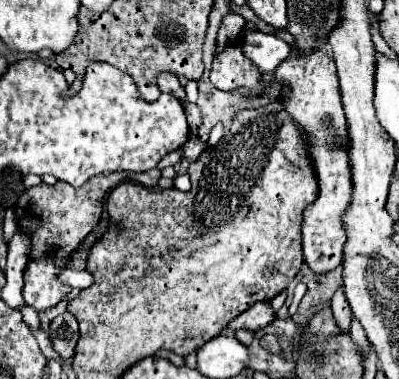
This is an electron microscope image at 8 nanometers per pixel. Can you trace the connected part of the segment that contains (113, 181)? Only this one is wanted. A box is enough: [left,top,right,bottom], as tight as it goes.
[16,168,160,312]

